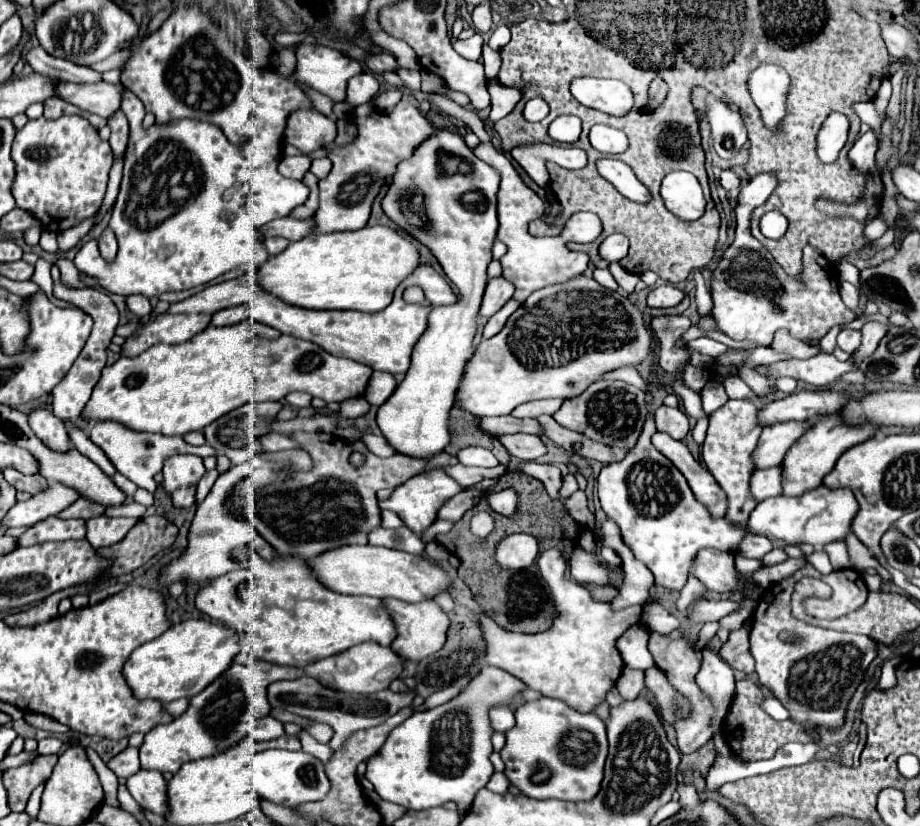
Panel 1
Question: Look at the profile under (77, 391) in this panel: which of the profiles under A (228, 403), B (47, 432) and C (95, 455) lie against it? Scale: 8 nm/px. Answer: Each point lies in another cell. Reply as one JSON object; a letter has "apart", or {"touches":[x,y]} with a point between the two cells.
{"A":{"touches":[90,396]},"B":{"touches":[58,418]},"C":{"touches":[76,427]}}

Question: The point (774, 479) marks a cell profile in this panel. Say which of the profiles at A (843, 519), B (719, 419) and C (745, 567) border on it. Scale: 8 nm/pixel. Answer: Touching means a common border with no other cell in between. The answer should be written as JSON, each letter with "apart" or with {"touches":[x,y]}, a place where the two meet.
{"A":{"touches":[770,496]},"B":{"touches":[751,489]},"C":"apart"}

